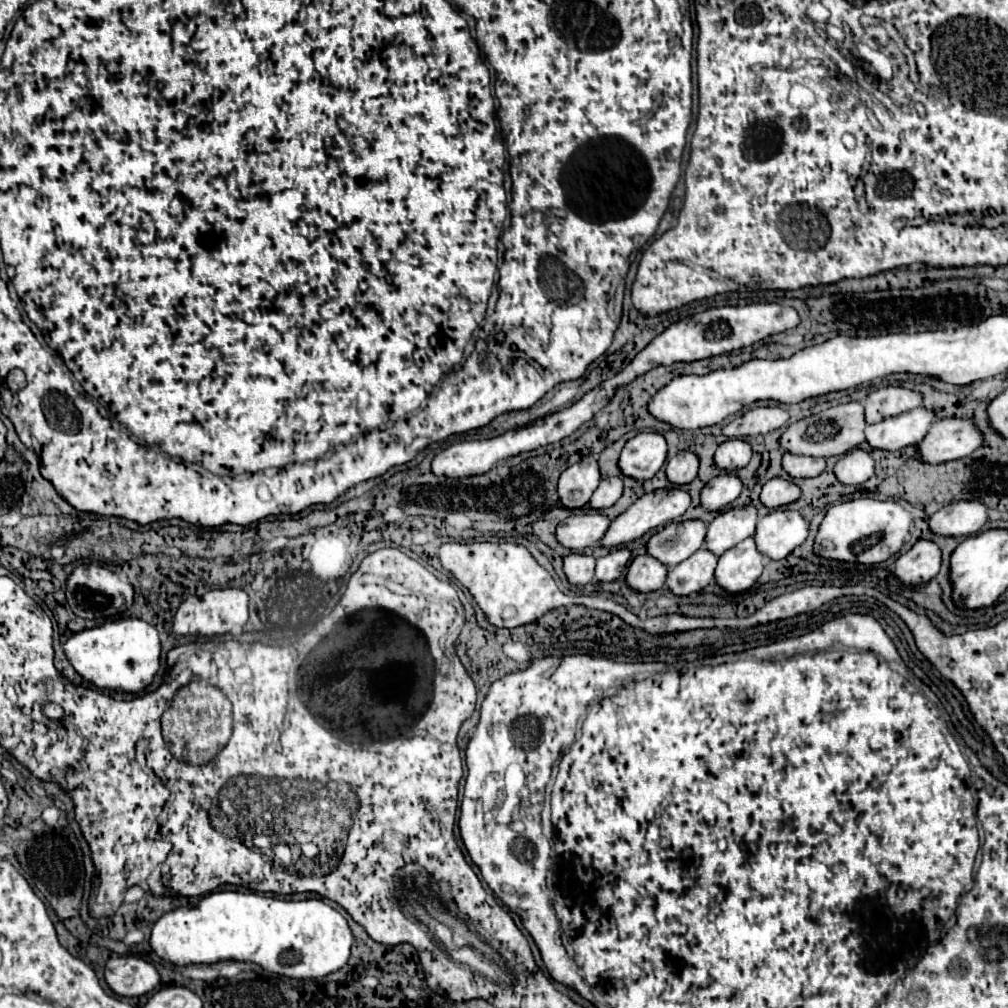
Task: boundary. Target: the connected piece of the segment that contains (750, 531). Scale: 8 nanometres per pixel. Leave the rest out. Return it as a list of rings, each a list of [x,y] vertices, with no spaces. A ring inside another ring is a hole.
[[[751,505],[745,507],[735,507],[729,509],[721,515],[717,515],[709,525],[707,525],[707,535],[705,535],[705,549],[709,549],[713,555],[723,555],[727,549],[735,547],[747,537],[755,535],[755,525],[757,525],[757,509]]]

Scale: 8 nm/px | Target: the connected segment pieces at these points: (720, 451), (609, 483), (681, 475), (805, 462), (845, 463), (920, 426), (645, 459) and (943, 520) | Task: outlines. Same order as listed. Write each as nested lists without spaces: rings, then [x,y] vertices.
[[[727,439],[717,447],[713,457],[715,465],[723,471],[737,471],[745,467],[749,459],[751,459],[751,447],[743,439]]]
[[[609,477],[609,479],[603,479],[599,483],[599,487],[595,489],[591,501],[589,501],[589,507],[595,509],[595,511],[601,511],[601,509],[607,509],[611,505],[615,505],[615,501],[621,497],[623,493],[623,483],[619,477]]]
[[[691,451],[677,453],[665,467],[665,475],[675,485],[687,485],[697,477],[699,459]]]
[[[791,453],[783,455],[783,469],[793,477],[793,479],[811,479],[823,473],[825,469],[825,459],[821,457],[797,457]]]
[[[853,449],[835,463],[833,471],[841,483],[859,485],[859,483],[865,483],[869,477],[873,477],[875,461],[869,453],[865,453],[861,449]]]
[[[917,407],[897,417],[889,417],[869,425],[865,429],[865,439],[875,449],[897,451],[907,445],[917,445],[925,437],[933,421],[935,421],[933,411]]]
[[[639,433],[629,439],[619,457],[619,469],[623,475],[645,481],[651,479],[665,463],[667,443],[659,433]]]
[[[959,501],[929,517],[929,529],[945,537],[969,537],[987,523],[987,509],[979,501]]]

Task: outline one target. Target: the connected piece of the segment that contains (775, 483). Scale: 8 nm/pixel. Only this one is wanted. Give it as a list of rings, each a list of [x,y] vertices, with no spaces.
[[[775,477],[773,481],[767,481],[763,485],[759,501],[765,507],[775,509],[775,507],[783,507],[783,505],[789,505],[789,503],[797,501],[799,495],[801,495],[801,489],[793,481],[785,481],[785,479]]]

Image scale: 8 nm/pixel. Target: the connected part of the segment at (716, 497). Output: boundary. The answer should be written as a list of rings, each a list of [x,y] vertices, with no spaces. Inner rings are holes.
[[[719,475],[701,489],[701,507],[707,511],[719,511],[727,503],[735,501],[741,493],[741,479],[737,475]]]

